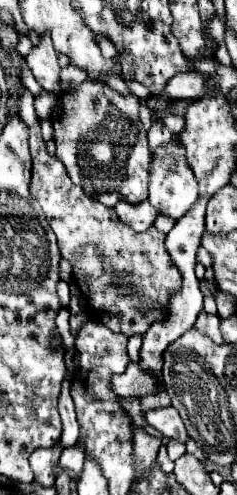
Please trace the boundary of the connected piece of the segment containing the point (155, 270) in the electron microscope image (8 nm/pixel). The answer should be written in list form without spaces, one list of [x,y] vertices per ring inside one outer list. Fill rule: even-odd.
[[[19,89],[21,107],[19,115],[29,125],[29,147],[33,157],[33,183],[31,197],[43,207],[51,229],[57,235],[61,257],[71,261],[73,277],[83,293],[89,309],[97,315],[111,331],[131,335],[143,335],[147,325],[153,321],[153,311],[163,313],[171,291],[181,287],[181,275],[165,251],[165,235],[155,227],[143,233],[127,229],[117,217],[115,209],[85,197],[83,189],[71,183],[65,165],[51,157],[41,139],[41,127],[33,109],[33,95],[27,89]]]

